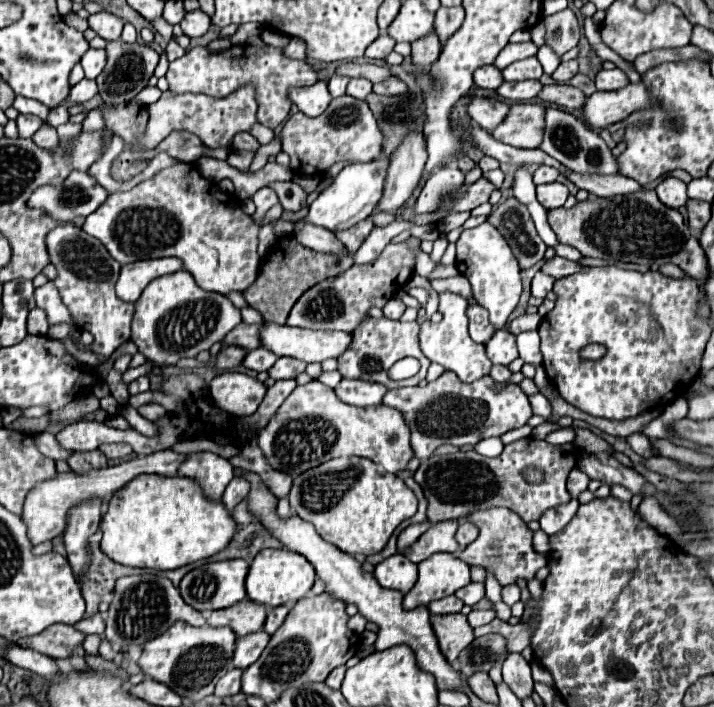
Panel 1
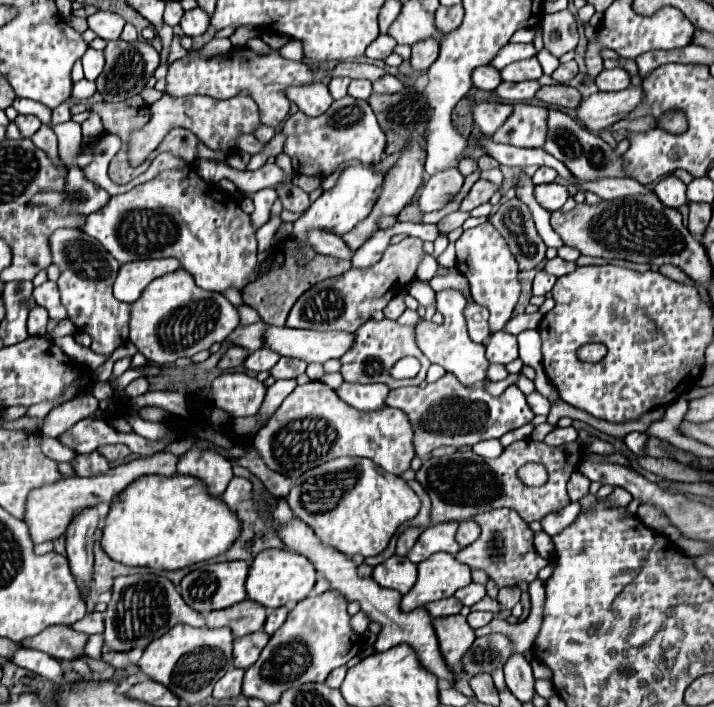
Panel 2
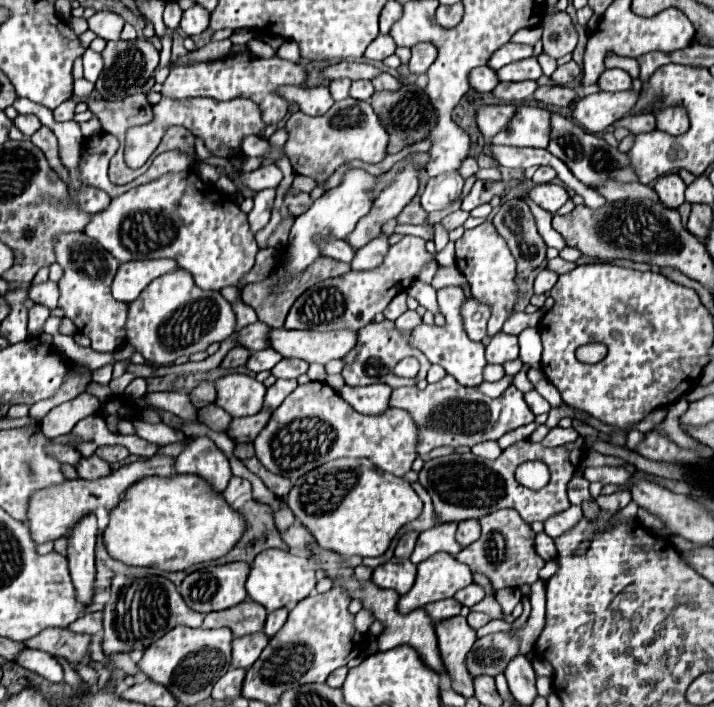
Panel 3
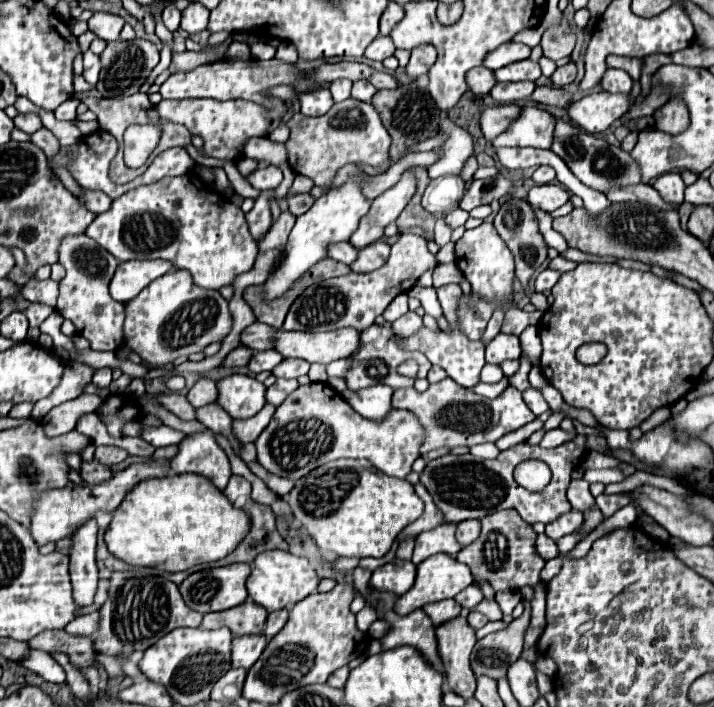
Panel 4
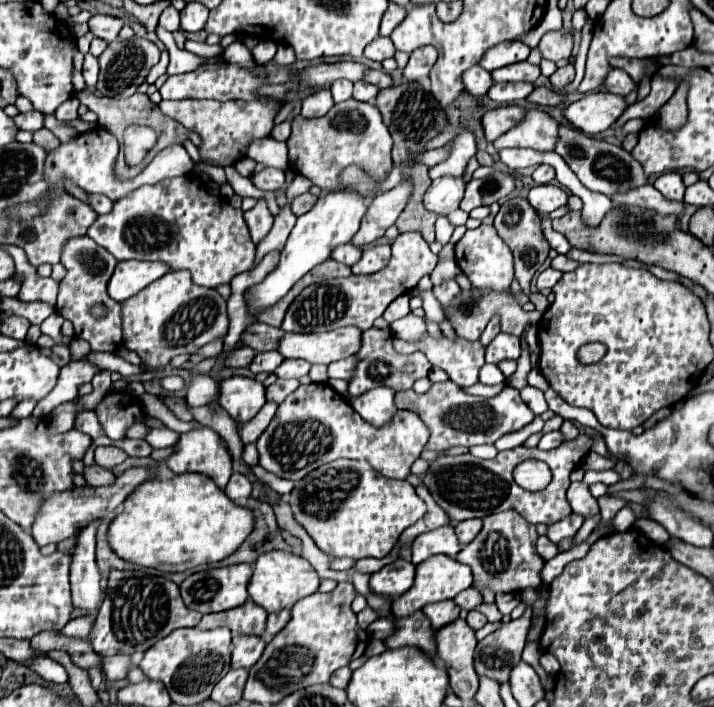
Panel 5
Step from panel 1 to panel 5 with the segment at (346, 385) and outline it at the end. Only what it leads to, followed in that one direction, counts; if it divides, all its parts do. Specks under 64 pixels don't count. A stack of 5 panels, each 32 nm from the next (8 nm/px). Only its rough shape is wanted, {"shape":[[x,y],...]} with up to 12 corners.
{"shape":[[386,386],[350,400],[362,420],[374,428],[398,412]]}

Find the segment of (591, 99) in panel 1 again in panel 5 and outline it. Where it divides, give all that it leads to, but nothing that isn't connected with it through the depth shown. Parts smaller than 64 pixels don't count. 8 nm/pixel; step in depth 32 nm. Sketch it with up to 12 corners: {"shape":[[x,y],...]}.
{"shape":[[590,94],[564,108],[584,134],[608,130],[624,112],[620,94]]}

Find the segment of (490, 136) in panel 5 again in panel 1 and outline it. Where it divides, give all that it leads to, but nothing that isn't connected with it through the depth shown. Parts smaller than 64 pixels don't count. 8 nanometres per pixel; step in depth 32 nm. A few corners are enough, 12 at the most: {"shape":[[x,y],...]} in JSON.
{"shape":[[486,98],[468,104],[468,114],[486,132],[508,116],[508,104]]}

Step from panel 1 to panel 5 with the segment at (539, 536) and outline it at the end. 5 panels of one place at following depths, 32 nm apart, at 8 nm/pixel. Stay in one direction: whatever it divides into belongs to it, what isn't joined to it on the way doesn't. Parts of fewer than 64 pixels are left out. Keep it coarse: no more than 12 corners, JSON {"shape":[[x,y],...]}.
{"shape":[[546,536],[538,538],[538,554],[544,560],[554,558],[560,550]]}

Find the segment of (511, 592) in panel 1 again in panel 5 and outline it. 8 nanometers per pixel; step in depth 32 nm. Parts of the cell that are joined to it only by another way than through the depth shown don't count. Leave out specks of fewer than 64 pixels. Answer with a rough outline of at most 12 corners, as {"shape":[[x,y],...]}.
{"shape":[[497,594],[495,603],[502,614],[520,604],[520,594]]}

